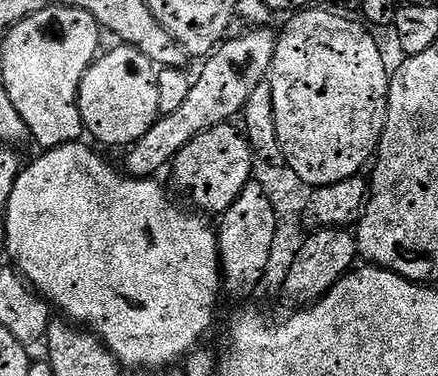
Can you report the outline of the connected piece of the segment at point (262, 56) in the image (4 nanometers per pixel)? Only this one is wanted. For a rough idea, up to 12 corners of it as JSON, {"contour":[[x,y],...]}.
{"contour":[[275,32],[227,38],[176,113],[133,144],[125,170],[154,177],[188,141],[241,116],[267,82]]}

